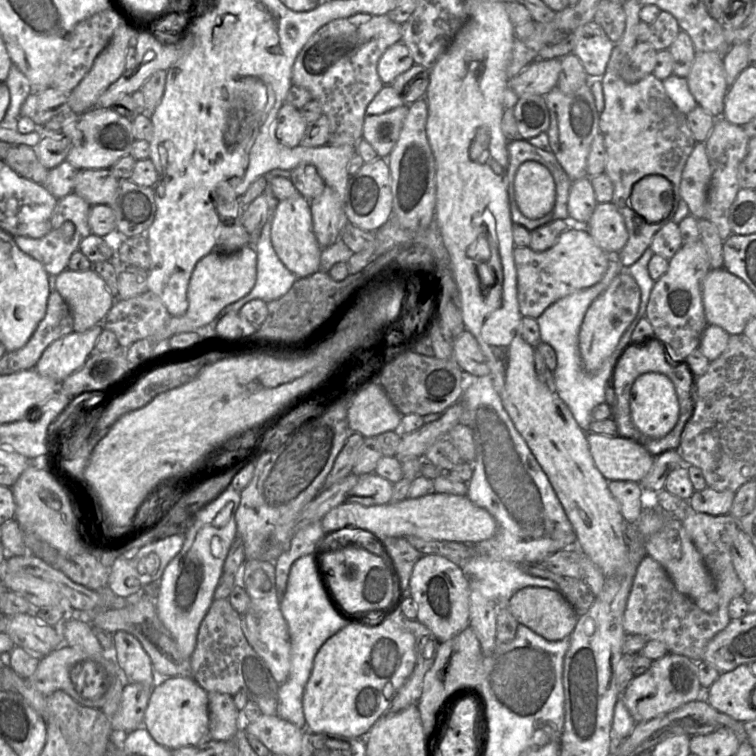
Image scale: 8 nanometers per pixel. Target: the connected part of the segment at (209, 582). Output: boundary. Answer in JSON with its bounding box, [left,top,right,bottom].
[157,485,240,658]

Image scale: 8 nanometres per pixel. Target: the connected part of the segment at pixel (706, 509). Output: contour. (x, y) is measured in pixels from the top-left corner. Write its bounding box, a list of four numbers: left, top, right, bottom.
[688,487,735,515]

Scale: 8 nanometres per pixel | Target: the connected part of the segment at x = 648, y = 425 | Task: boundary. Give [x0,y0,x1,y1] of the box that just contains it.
[630,372,679,439]

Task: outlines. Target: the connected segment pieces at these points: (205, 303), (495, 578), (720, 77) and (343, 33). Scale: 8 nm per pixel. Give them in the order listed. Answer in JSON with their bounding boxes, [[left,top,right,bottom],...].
[[149,246,257,343],[457,372,576,604],[687,52,730,118],[292,13,402,146]]

